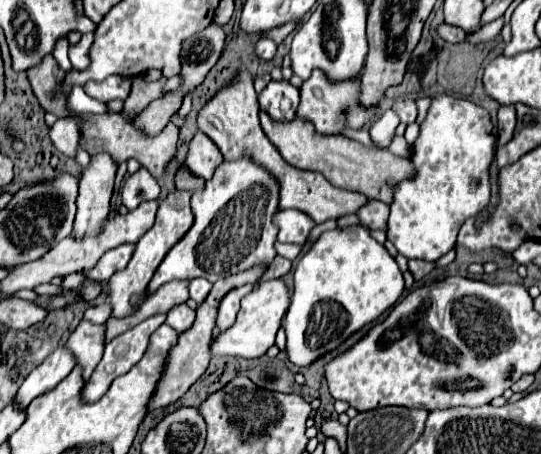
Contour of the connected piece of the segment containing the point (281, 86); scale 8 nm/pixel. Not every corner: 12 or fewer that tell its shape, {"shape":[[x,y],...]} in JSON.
{"shape":[[270,81],[258,95],[272,121],[292,121],[298,89]]}

